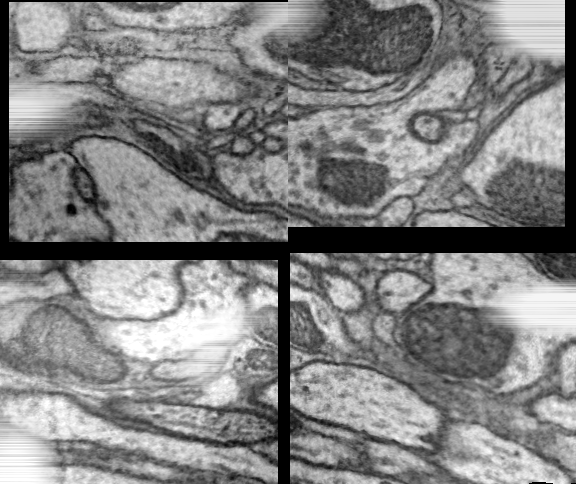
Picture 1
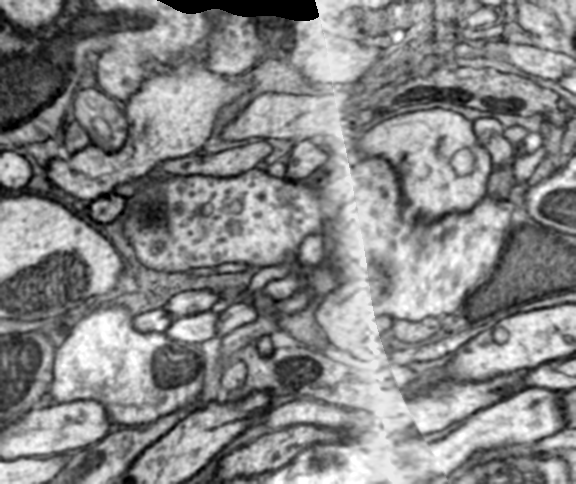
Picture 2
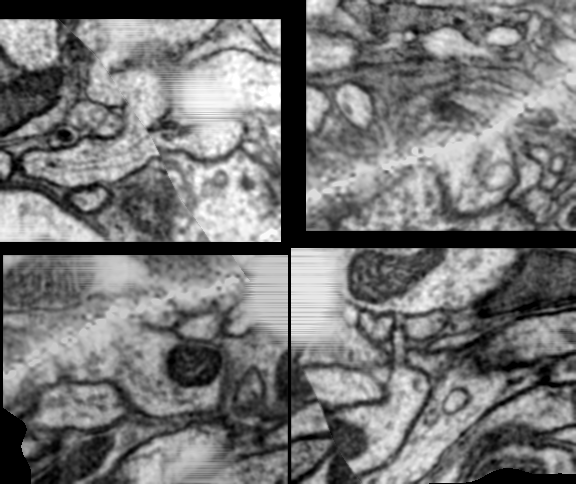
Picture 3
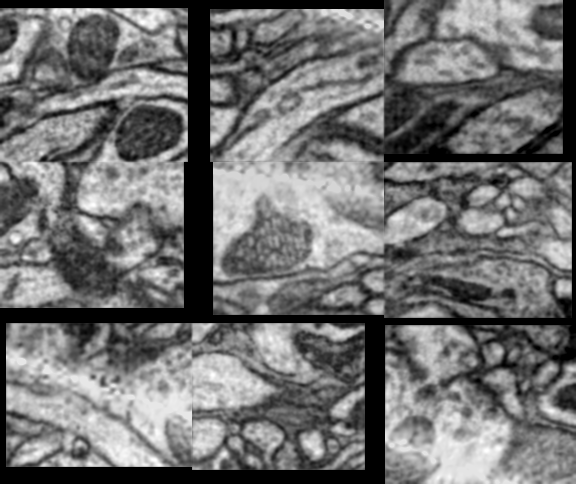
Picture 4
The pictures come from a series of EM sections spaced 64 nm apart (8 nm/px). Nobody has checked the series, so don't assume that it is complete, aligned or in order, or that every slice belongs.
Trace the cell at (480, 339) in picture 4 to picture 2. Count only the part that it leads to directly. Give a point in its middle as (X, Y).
(515, 134)

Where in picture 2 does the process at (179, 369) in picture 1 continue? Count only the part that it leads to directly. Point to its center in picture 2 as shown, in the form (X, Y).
(411, 333)

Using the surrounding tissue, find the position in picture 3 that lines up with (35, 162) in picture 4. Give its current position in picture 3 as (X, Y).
(42, 63)

